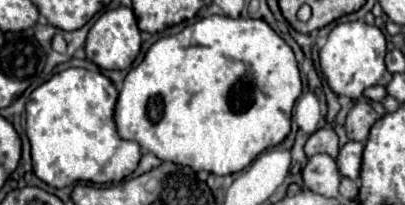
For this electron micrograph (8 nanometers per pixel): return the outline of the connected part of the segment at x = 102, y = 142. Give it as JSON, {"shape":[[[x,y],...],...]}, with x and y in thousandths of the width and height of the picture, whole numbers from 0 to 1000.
{"shape":[[[168,332],[94,420],[64,498],[64,654],[77,712],[84,849],[133,917],[188,888],[291,898],[321,859],[346,771],[346,712],[301,683],[281,605],[291,449],[247,351]]]}

